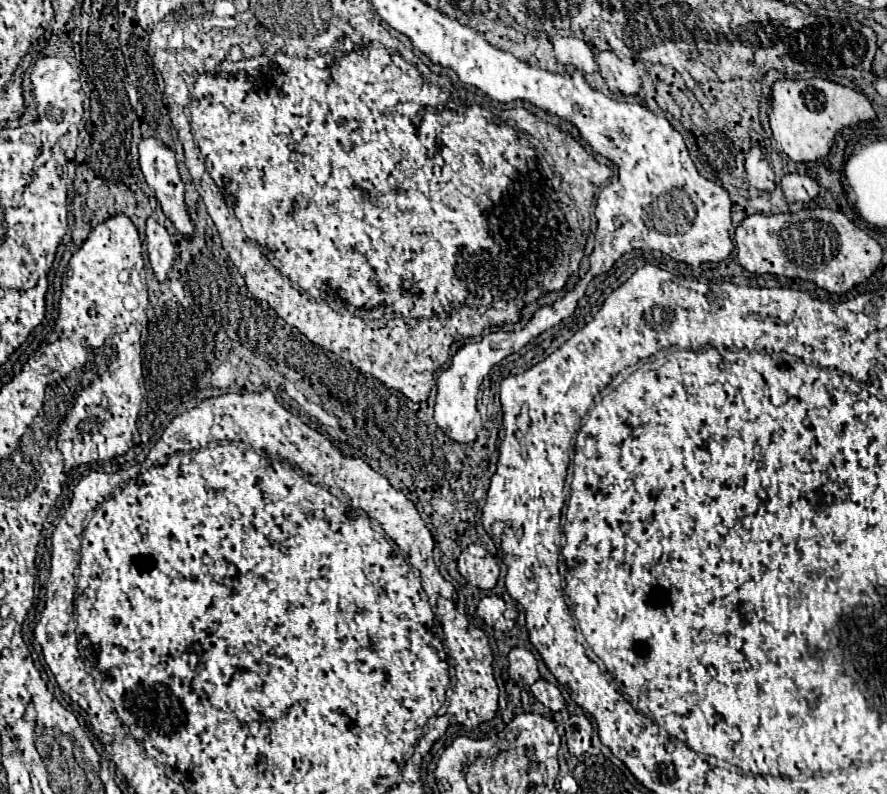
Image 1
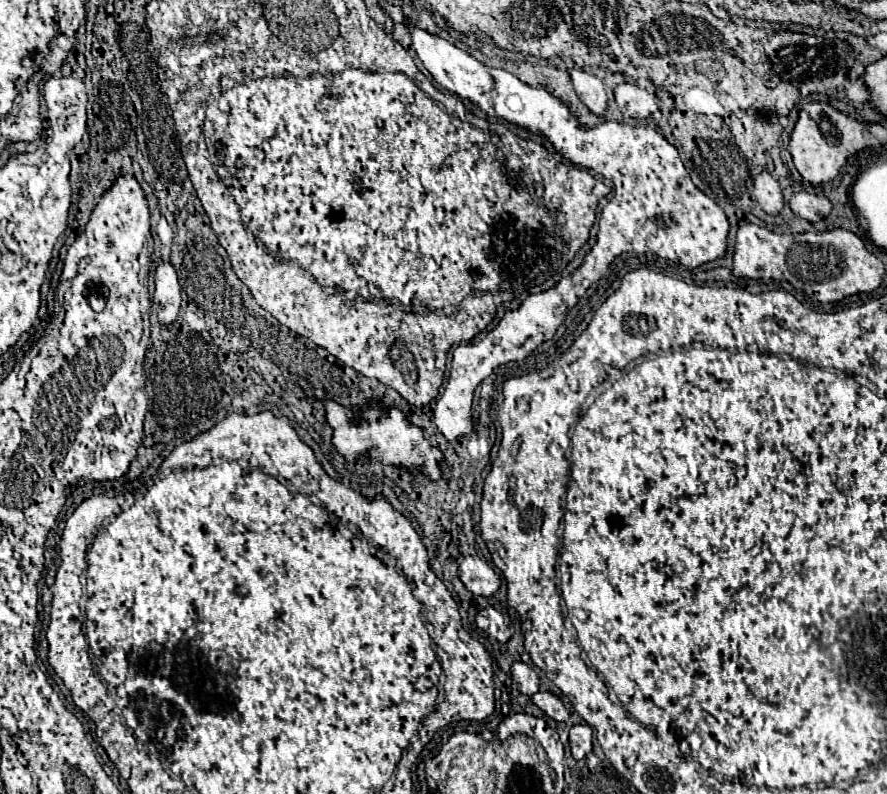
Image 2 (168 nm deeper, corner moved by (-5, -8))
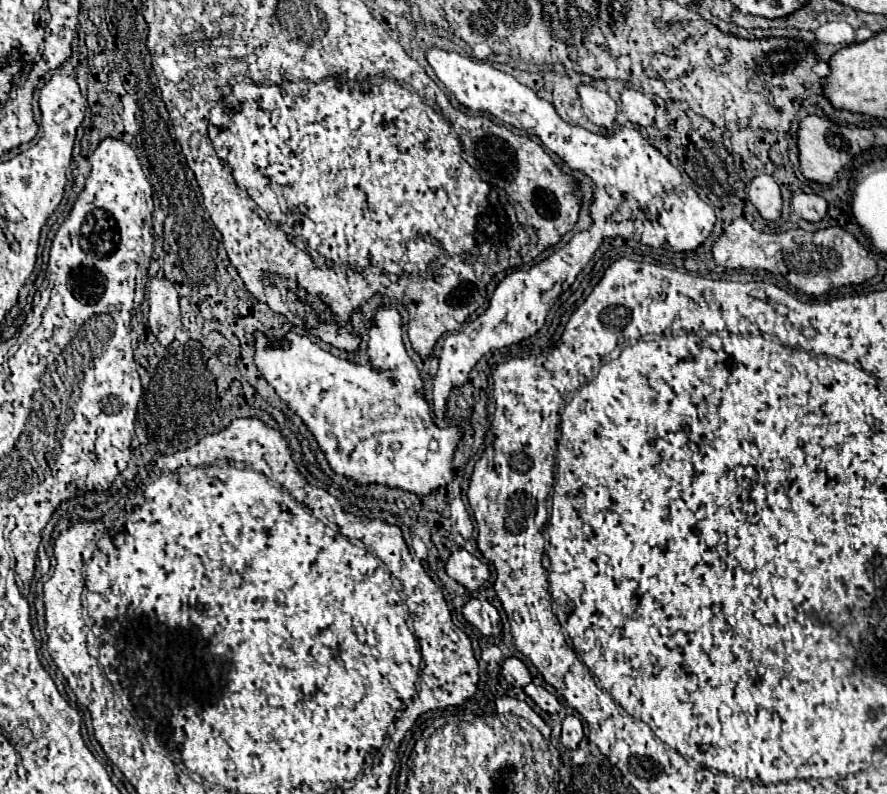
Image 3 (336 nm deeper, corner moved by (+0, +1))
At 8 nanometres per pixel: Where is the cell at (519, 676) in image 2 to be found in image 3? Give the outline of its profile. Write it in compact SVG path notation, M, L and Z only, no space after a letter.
M508 657L508 659L504 661L504 665L502 665L502 675L504 675L504 679L506 679L508 683L512 683L514 687L526 687L526 685L532 681L528 667L526 667L520 659L516 659L516 657Z

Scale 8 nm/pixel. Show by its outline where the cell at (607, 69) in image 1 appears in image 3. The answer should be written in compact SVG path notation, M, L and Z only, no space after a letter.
M624 89L620 95L620 105L628 121L640 127L650 127L654 123L654 101L648 99L642 91Z

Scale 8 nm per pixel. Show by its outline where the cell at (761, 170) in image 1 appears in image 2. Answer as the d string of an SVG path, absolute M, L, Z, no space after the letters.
M761 172L755 178L755 200L771 216L777 216L783 208L783 196L779 184L771 178L769 172Z

